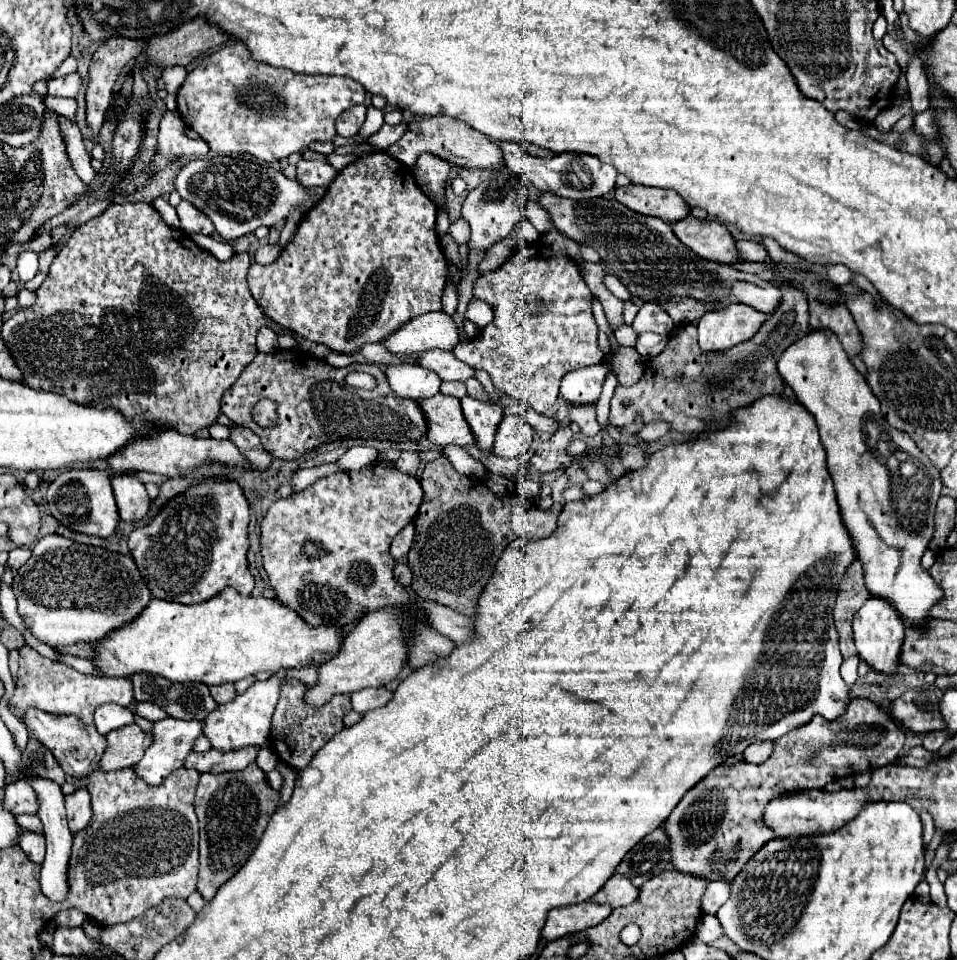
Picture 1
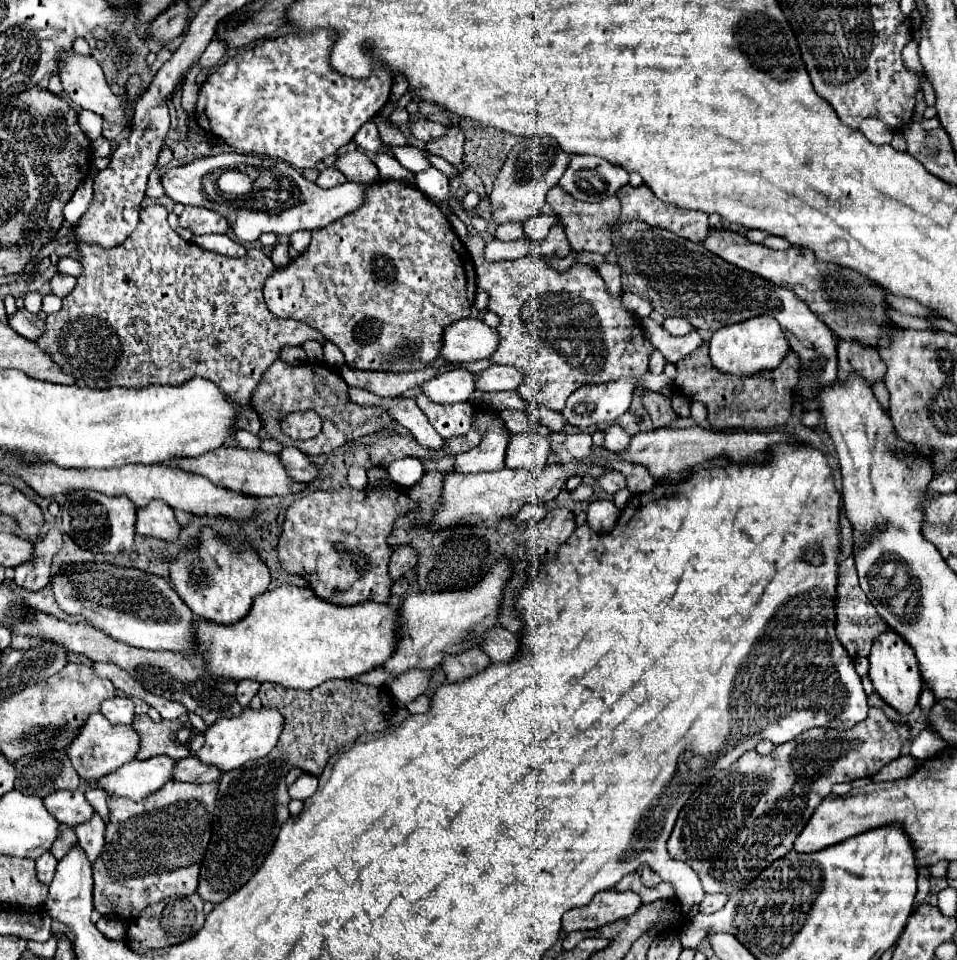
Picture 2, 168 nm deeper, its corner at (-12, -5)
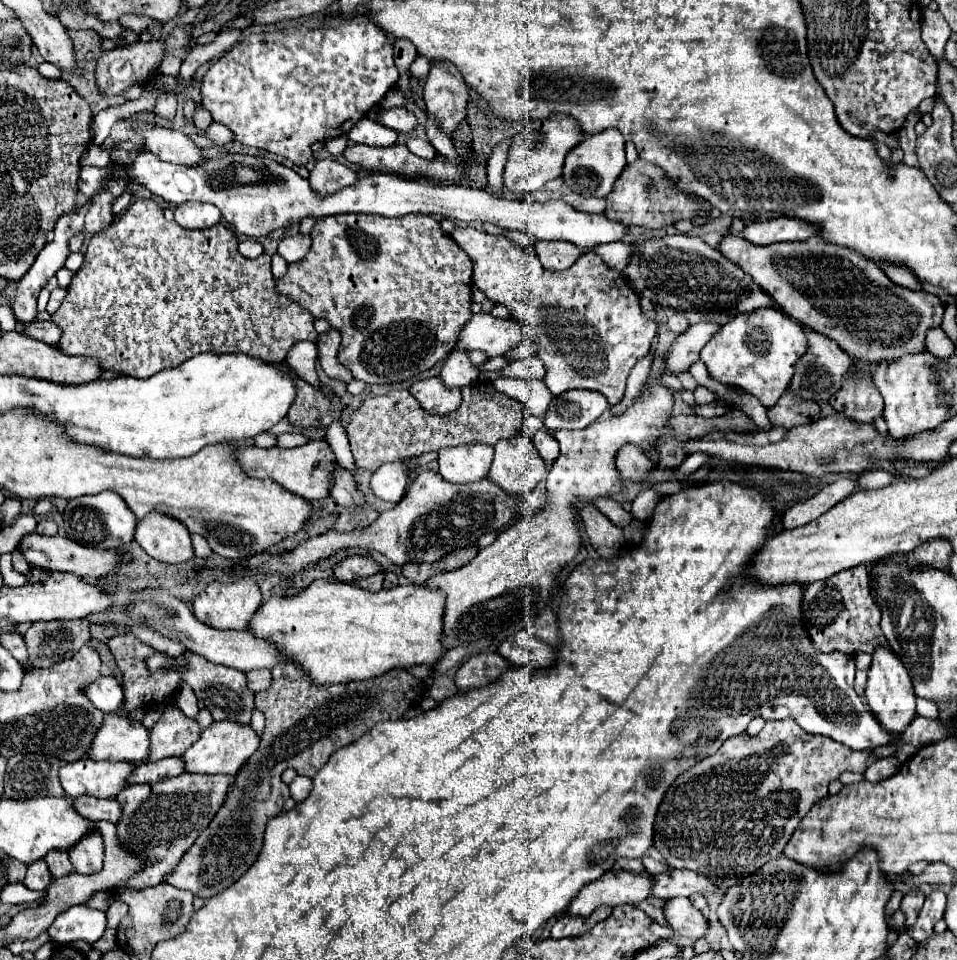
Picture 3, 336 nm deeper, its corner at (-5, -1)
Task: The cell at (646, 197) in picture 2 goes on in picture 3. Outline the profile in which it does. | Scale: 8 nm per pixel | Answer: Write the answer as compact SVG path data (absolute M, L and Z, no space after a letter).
M637 159L629 165L625 165L619 181L615 181L615 189L607 195L607 205L605 205L605 215L611 217L613 221L623 221L623 225L631 227L645 227L645 229L661 229L661 227L671 227L679 219L697 219L705 217L705 207L695 203L691 193L677 189L671 181L667 181L667 173L651 165L643 159Z

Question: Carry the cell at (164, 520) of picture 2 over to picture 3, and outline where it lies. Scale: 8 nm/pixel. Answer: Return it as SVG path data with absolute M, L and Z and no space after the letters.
M151 513L137 523L135 541L143 547L143 551L163 563L187 563L195 557L191 535L179 521L171 521L171 517L159 517L159 513Z

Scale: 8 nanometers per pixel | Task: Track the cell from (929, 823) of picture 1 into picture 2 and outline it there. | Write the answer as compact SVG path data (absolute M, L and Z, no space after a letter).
M922 867L919 869L919 876L917 880L917 893L914 900L914 906L922 905L930 892L930 869L929 867Z

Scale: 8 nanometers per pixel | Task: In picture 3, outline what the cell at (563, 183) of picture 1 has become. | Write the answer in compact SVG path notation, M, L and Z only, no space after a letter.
M605 129L603 133L595 133L585 137L571 153L565 157L563 165L563 181L575 193L583 197L607 197L613 189L613 183L621 175L625 167L625 139L617 129Z

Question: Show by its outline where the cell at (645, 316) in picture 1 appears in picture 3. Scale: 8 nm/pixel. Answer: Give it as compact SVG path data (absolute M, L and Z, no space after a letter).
M675 313L673 317L669 317L667 327L669 327L671 331L675 331L675 333L683 333L683 329L689 327L689 321L687 321L687 317L685 317L683 313Z

